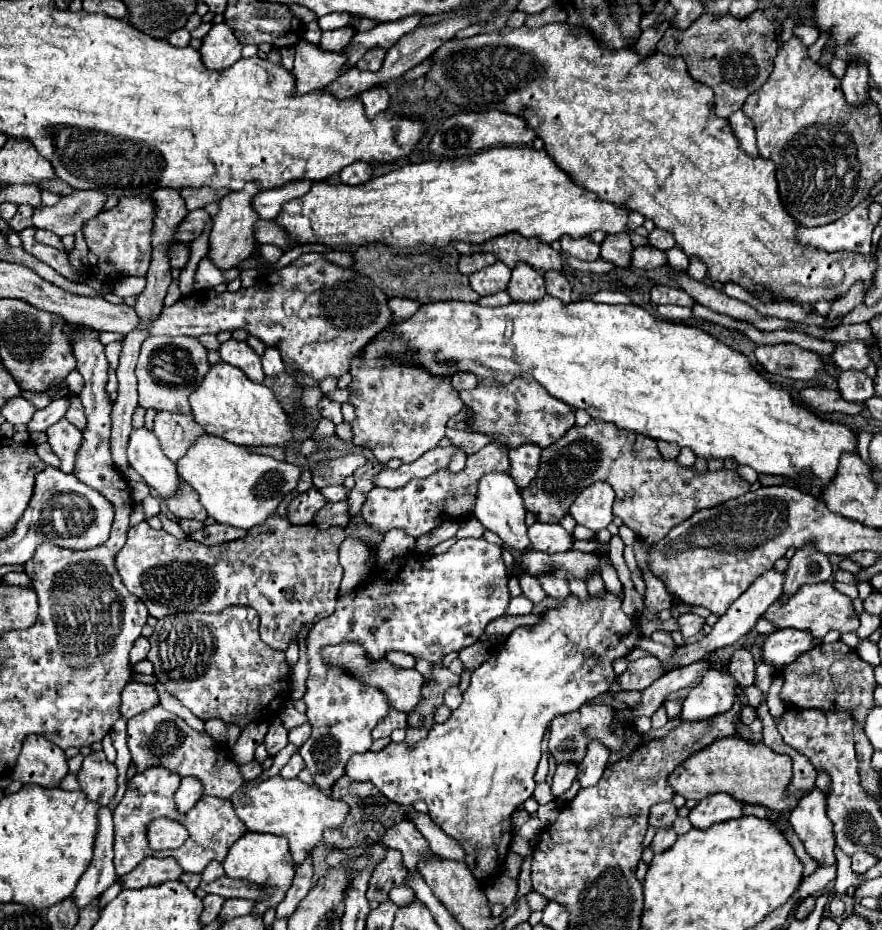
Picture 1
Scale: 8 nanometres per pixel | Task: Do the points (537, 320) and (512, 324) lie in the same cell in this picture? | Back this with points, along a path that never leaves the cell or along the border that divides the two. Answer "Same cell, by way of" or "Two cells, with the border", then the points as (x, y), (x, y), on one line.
Same cell, by way of (525, 322)

